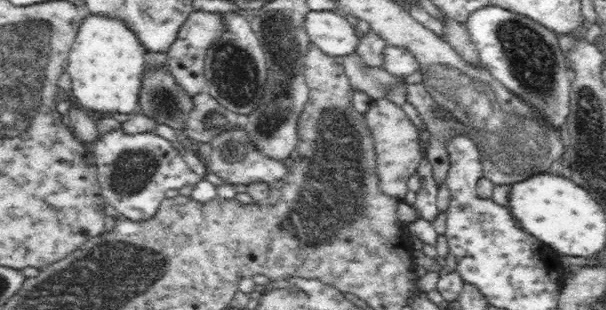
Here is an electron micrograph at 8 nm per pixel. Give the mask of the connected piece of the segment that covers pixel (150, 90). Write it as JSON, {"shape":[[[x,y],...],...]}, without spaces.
{"shape":[[[167,65],[158,69],[146,68],[142,92],[139,94],[139,104],[137,111],[143,112],[146,116],[154,119],[156,124],[166,124],[176,130],[185,130],[185,119],[192,112],[193,98],[185,94],[176,81],[173,80],[172,74],[168,73]]]}

